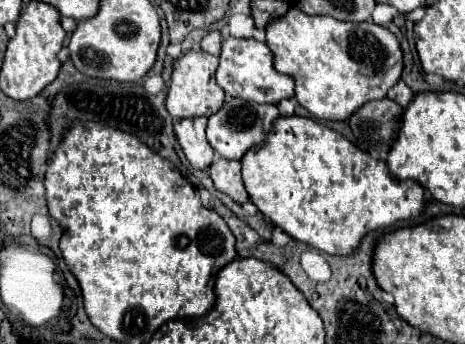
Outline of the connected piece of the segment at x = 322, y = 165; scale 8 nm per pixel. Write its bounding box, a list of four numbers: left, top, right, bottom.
[242,117,426,257]

